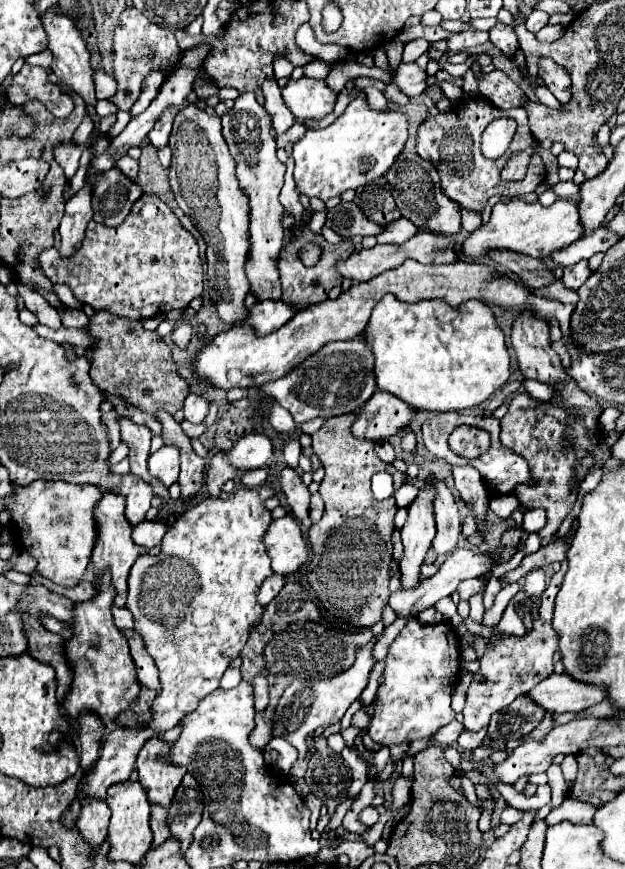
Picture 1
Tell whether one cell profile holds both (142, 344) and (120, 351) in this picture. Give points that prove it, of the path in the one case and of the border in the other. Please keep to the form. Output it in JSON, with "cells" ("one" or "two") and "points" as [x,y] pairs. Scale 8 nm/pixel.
{"cells":"one","points":[[131,350]]}

